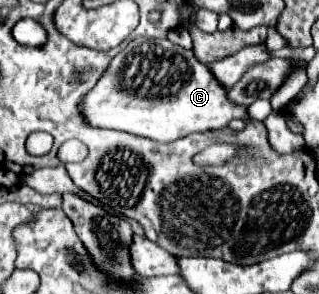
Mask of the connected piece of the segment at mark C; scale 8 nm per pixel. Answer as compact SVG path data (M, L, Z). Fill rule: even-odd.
M149 37L133 39L115 55L107 73L85 95L83 113L93 127L127 131L161 143L171 143L197 131L223 129L231 119L249 119L247 107L229 99L227 89L191 49Z

